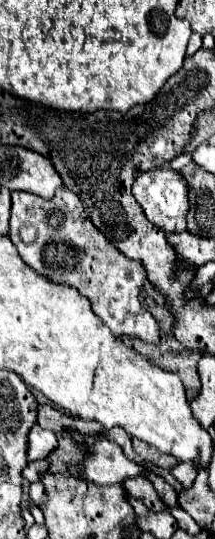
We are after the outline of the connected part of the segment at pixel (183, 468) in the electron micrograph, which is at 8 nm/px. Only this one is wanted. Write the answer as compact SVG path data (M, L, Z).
M185 461L185 463L179 463L171 473L175 475L177 481L183 483L185 489L189 489L197 477L197 471L199 471L199 465L195 461Z

